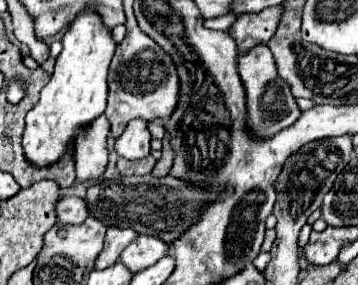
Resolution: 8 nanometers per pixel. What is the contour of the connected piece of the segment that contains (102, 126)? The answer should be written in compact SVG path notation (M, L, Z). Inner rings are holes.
M106 115L96 117L90 123L90 129L78 137L76 145L76 179L78 181L98 181L108 167L108 133L110 123L106 121Z

